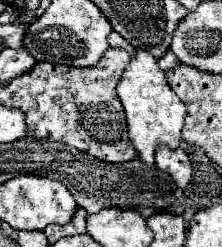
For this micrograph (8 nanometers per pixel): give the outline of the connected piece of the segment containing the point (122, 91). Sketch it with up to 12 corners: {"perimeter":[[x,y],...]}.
{"perimeter":[[139,51],[117,83],[137,157],[179,147],[183,101]]}

